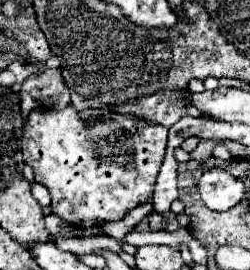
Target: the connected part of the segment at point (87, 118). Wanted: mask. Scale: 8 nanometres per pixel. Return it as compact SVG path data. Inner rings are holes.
M67 105L65 109L37 109L29 115L21 139L21 153L25 163L33 167L35 181L49 189L53 213L75 227L95 227L119 221L131 209L147 201L165 157L165 145L167 129L161 125L143 123L133 115L121 115L107 109L87 109L79 113L73 105Z

